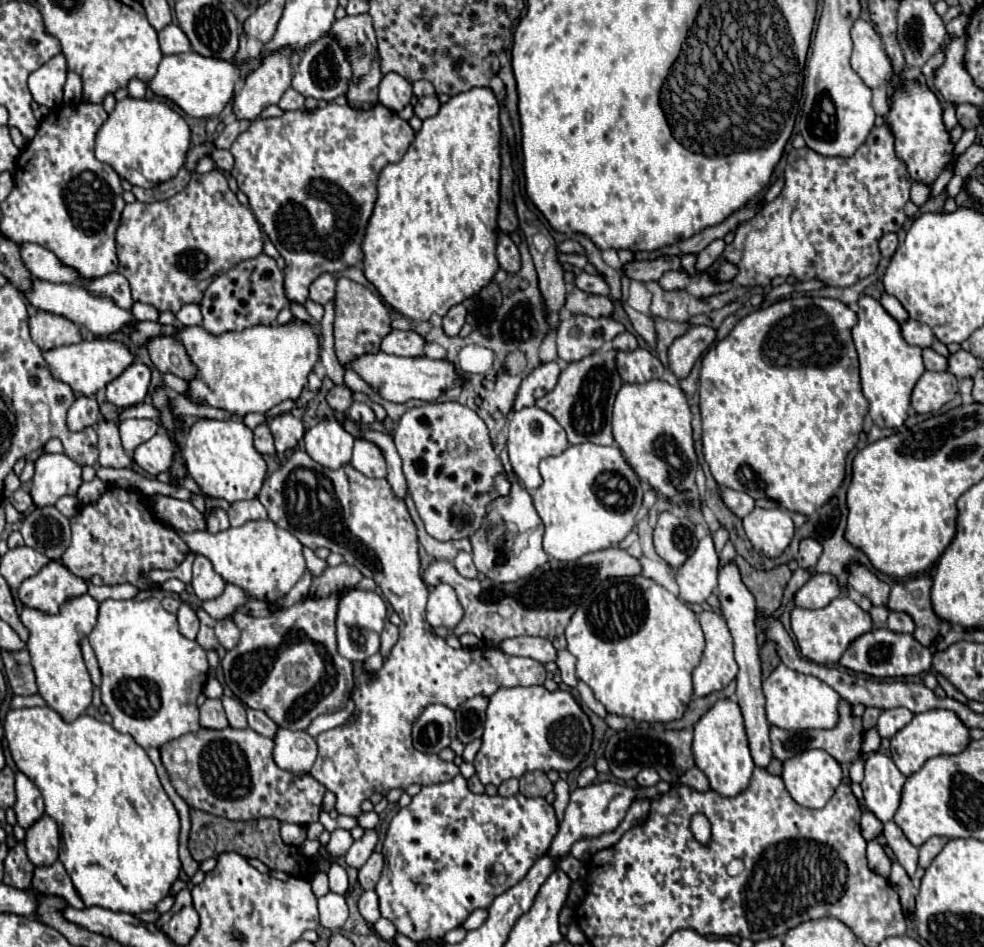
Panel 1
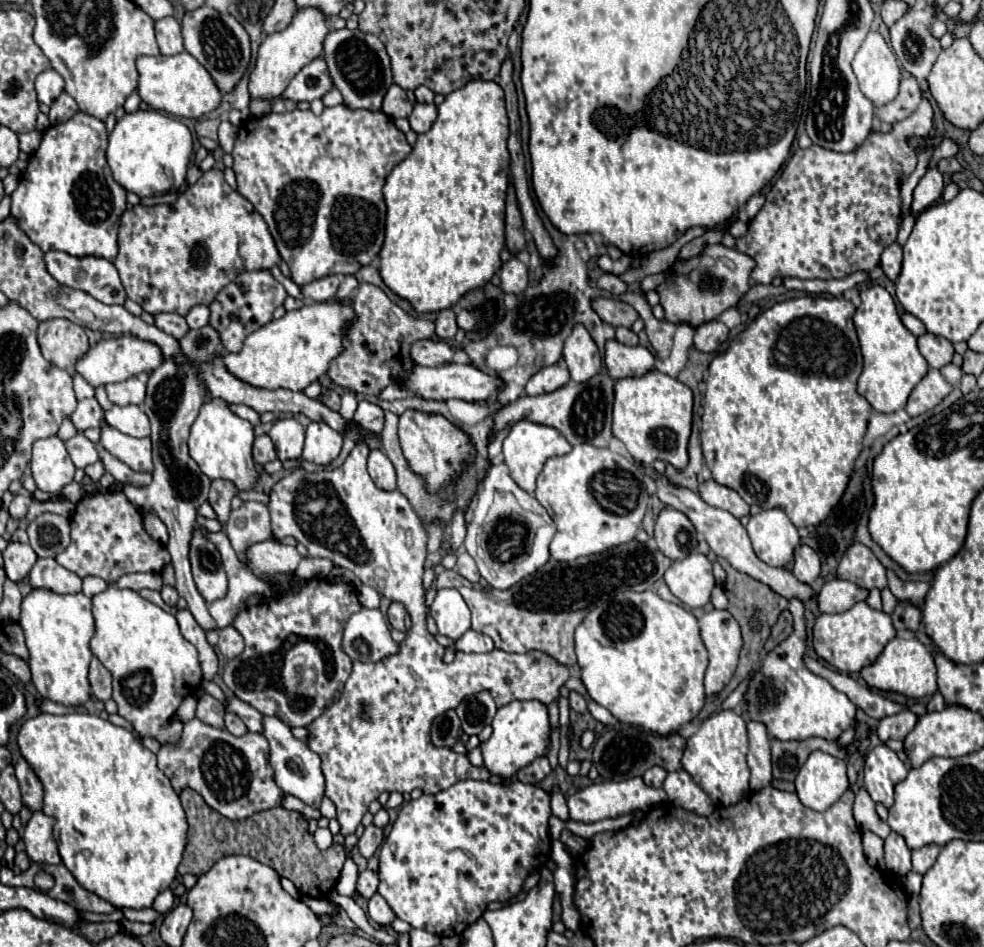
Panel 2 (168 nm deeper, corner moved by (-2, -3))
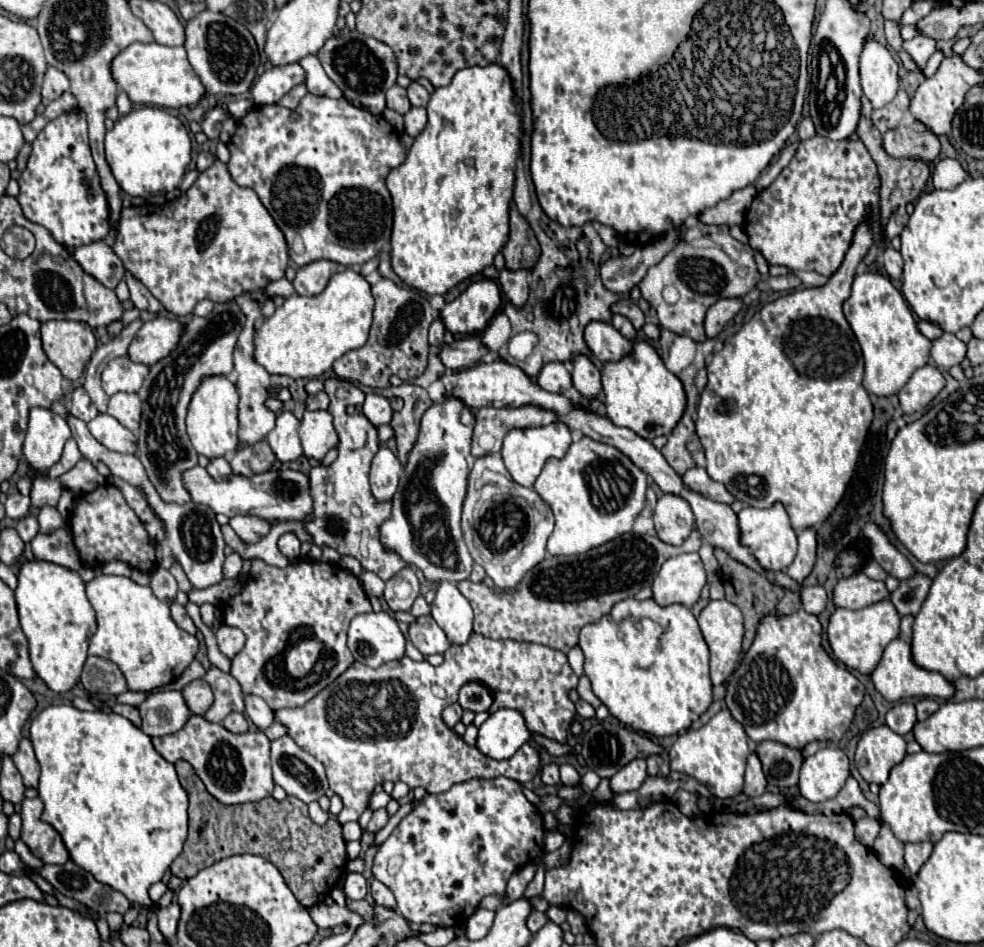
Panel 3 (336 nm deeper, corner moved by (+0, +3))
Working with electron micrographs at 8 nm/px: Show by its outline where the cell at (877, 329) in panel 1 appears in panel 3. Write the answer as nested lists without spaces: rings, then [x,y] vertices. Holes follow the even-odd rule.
[[[870,271],[856,275],[850,297],[842,303],[842,309],[864,355],[864,387],[868,393],[894,395],[908,383],[918,367],[928,363],[932,341],[920,333],[906,299],[888,277]]]

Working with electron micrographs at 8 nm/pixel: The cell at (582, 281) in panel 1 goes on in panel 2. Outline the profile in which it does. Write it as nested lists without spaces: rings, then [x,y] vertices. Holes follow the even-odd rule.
[[[604,273],[598,281],[596,281],[596,287],[602,289],[602,291],[608,291],[612,295],[622,295],[626,291],[626,285],[612,273]]]

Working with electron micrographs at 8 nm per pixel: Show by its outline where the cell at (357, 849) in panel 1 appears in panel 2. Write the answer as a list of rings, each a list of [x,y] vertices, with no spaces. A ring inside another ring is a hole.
[[[374,825],[366,827],[364,835],[362,835],[362,837],[360,837],[360,841],[358,841],[360,855],[362,855],[362,857],[366,857],[366,859],[370,859],[370,857],[376,853],[376,849],[380,847],[380,843],[382,843],[382,841],[384,841],[382,829],[378,829],[378,827],[374,827]]]

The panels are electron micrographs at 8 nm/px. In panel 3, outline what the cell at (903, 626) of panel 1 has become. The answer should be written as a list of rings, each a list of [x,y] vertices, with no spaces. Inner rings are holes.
[[[914,573],[910,579],[900,581],[900,587],[890,595],[890,601],[894,603],[900,615],[916,615],[930,591],[930,585],[932,585],[930,577]]]

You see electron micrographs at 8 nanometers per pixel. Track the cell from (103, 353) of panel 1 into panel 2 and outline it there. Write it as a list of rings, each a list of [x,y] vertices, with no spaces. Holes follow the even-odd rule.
[[[122,335],[122,337],[114,337],[114,339],[108,339],[108,341],[98,341],[98,343],[90,345],[86,355],[76,361],[74,373],[82,375],[92,387],[102,387],[102,385],[108,385],[108,383],[126,381],[128,377],[138,375],[142,371],[152,373],[162,363],[164,363],[164,357],[162,357],[158,345],[148,343],[148,341],[140,341],[132,335]]]

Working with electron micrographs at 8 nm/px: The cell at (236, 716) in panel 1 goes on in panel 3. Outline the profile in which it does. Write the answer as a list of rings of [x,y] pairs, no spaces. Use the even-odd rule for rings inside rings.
[[[230,713],[224,721],[222,721],[222,725],[228,729],[228,731],[232,731],[232,733],[246,733],[250,727],[248,727],[248,721],[246,721],[246,715],[242,715],[242,713]]]

